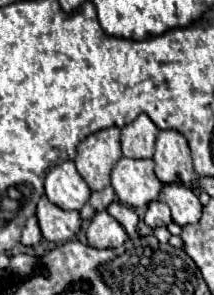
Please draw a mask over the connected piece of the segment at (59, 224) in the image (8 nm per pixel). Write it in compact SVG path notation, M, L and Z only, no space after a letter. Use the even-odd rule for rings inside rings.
M45 196L37 204L37 218L41 226L41 234L45 240L51 242L67 242L81 230L81 216L79 212L65 212Z

